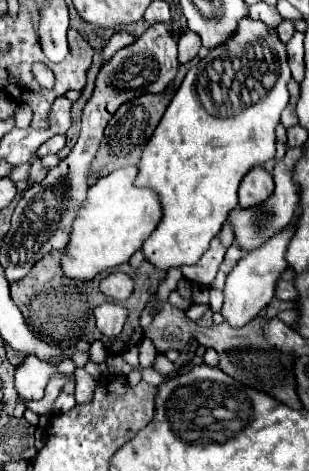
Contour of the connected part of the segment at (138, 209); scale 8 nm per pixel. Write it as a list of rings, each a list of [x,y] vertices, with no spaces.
[[[136,167],[116,169],[106,177],[100,177],[90,189],[80,205],[76,219],[72,223],[70,241],[64,247],[62,271],[70,279],[92,281],[98,273],[126,263],[150,237],[162,217],[162,207],[158,197],[150,189],[136,189],[132,181],[136,179]]]

